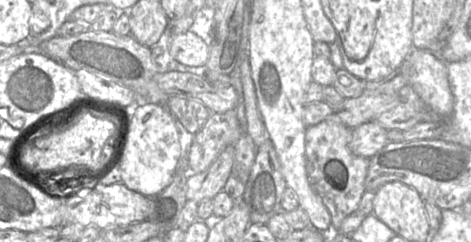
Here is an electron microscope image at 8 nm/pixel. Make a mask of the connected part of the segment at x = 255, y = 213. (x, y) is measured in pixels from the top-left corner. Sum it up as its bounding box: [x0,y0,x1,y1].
[242,139,286,224]

